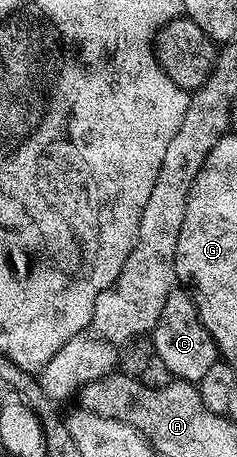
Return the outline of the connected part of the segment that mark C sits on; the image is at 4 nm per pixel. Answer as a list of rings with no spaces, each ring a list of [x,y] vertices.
[[[183,287],[169,291],[169,299],[165,299],[165,307],[161,307],[161,315],[149,334],[149,340],[155,344],[153,353],[161,357],[173,377],[179,381],[197,383],[205,375],[205,371],[209,371],[209,367],[220,360],[215,340],[209,335],[209,331],[205,331],[191,294]]]

